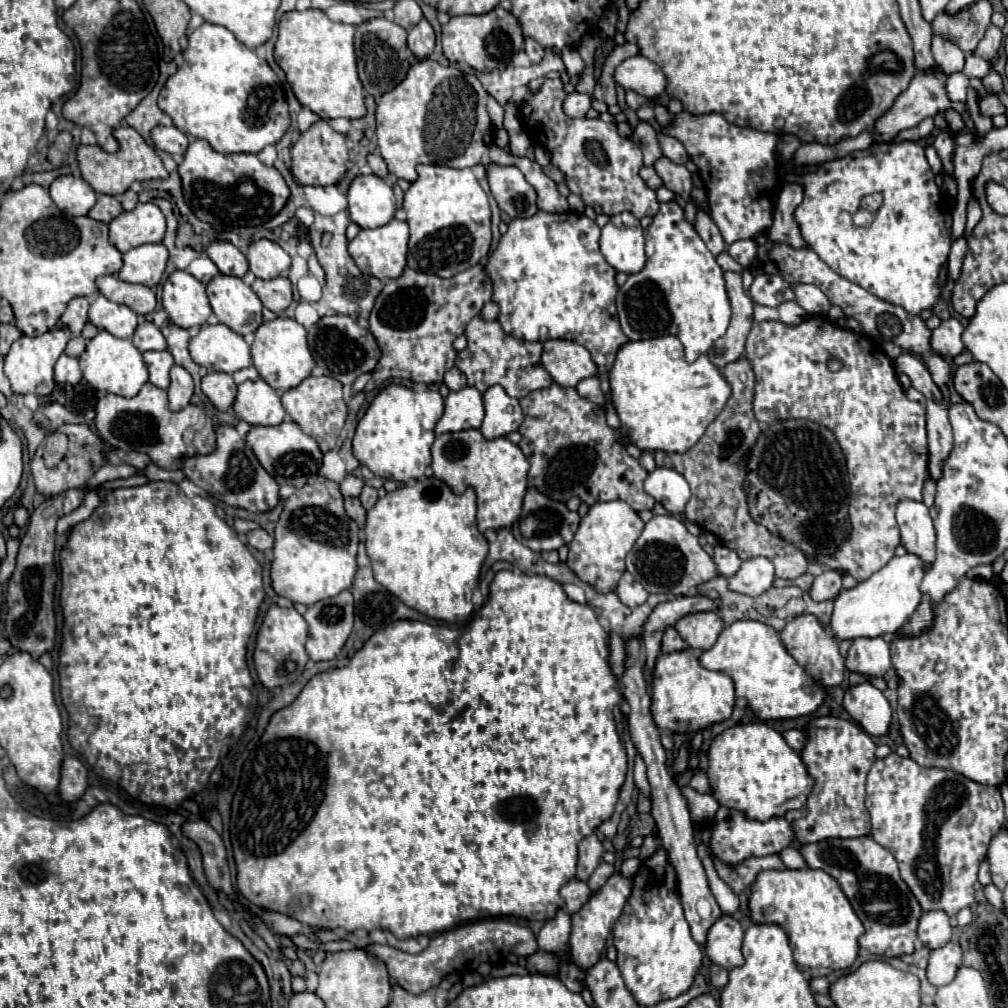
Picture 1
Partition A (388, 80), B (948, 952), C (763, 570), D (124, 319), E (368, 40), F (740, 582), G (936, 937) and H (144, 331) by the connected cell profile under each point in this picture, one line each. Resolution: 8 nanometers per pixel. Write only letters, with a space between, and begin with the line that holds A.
A E
B
C F
D
G
H

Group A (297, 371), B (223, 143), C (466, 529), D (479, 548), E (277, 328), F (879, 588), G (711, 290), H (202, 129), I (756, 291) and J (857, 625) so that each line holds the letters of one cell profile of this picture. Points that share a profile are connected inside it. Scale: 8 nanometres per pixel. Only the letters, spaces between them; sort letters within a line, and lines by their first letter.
A E
B H
C D
F J
G
I

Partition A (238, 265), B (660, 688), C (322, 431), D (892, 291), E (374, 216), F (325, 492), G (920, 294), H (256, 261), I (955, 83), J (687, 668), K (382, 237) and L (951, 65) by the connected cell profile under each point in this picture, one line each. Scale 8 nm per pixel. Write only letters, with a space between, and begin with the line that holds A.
A
B J
C
D G
E
F
H
I
K
L

